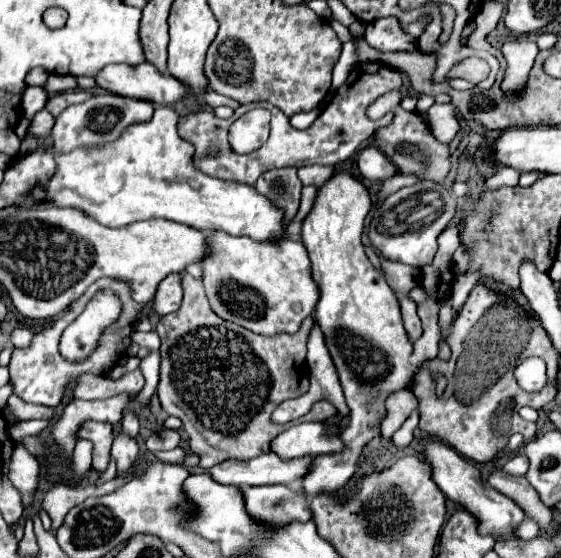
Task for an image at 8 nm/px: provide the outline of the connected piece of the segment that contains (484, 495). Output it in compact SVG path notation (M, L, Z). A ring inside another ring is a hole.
M423 440L423 446L425 446L425 458L433 466L435 484L439 484L439 488L449 500L453 500L455 504L459 504L463 510L471 512L477 518L479 534L489 534L489 536L493 534L495 540L517 538L515 530L521 524L521 520L525 520L525 512L511 498L507 498L505 494L497 492L491 486L485 486L475 464L469 462L467 458L461 458L453 448L437 440Z

